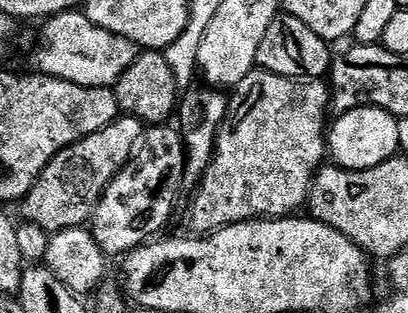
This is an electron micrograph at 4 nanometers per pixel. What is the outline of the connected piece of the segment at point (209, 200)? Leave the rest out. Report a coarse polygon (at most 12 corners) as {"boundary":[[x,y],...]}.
{"boundary":[[255,68],[190,205],[198,235],[297,214],[325,80]]}

